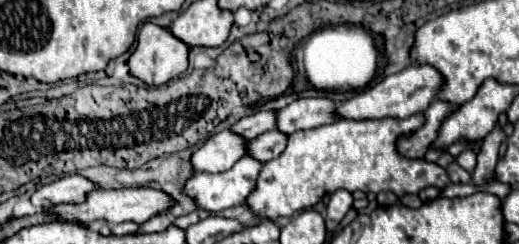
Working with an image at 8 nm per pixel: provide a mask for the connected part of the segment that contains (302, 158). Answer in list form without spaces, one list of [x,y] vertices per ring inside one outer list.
[[[422,113],[406,119],[384,117],[374,121],[342,121],[322,125],[308,131],[296,131],[288,139],[286,151],[268,163],[264,163],[256,191],[246,199],[248,207],[262,213],[266,219],[288,217],[296,211],[314,207],[324,195],[338,189],[346,191],[392,191],[398,197],[404,193],[418,193],[428,185],[448,187],[450,177],[444,167],[426,159],[406,159],[398,153],[398,141],[420,129],[426,123]]]

